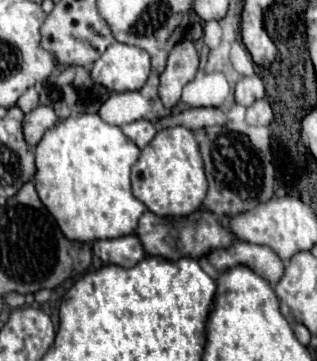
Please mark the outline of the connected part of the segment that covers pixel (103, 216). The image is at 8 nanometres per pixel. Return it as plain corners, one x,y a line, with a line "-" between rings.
84,112
60,120
36,146
36,190
42,204
56,218
68,240
94,242
132,234
146,206
134,198
130,170
140,148
118,126
104,122
97,113

